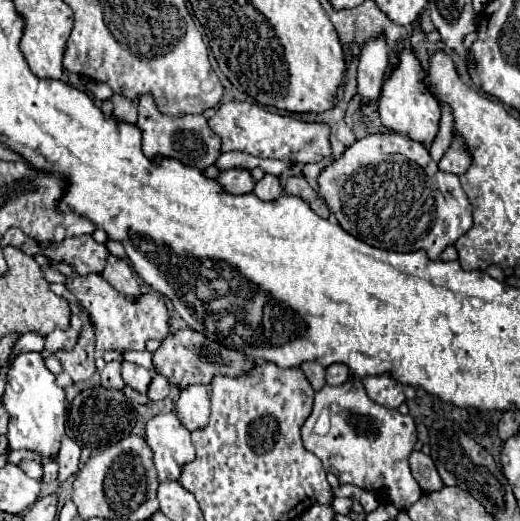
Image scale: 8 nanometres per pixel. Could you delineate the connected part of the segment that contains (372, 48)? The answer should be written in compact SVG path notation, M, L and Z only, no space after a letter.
M380 36L380 38L368 42L360 54L358 98L360 98L362 106L368 106L370 102L378 100L378 92L382 90L384 70L388 66L388 50L390 50L390 46Z

